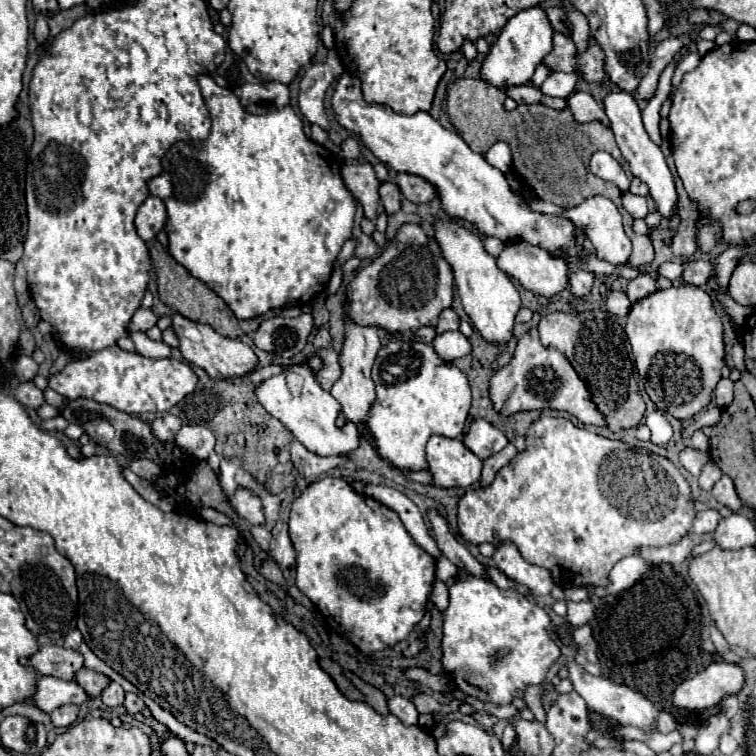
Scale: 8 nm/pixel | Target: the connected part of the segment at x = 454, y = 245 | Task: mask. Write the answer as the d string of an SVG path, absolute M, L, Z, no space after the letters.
M437 221L435 239L441 247L443 257L453 269L457 293L461 297L465 313L471 317L475 331L483 337L483 341L491 345L505 345L513 337L515 315L521 309L521 299L513 281L497 267L497 261L483 249L481 237L473 235L465 227L453 221Z

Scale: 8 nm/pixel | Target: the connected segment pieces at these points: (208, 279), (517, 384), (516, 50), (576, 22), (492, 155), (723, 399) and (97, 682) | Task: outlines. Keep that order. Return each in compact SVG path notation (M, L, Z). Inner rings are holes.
M199 75L197 81L213 119L211 135L199 147L175 143L165 153L163 173L149 181L151 195L161 197L167 207L169 253L209 285L239 319L291 305L301 307L327 287L337 253L351 237L355 201L341 179L339 161L324 145L307 139L303 121L291 107L253 115L241 107L233 91L219 87L209 75Z
M537 329L527 331L519 339L511 363L491 377L491 401L495 409L505 417L529 409L561 409L571 413L585 425L605 425L605 417L591 401L591 393L575 373L571 363L563 357L563 353L545 349L539 343Z
M531 7L509 19L497 41L489 47L489 53L481 61L481 81L497 87L509 89L515 85L523 85L533 77L533 71L543 61L543 57L551 51L553 27L541 7Z
M569 1L563 7L569 23L571 23L571 37L577 45L579 51L587 49L587 39L589 39L589 25L587 25L587 17L583 17L583 13L579 13L579 9L575 9L575 5L571 5Z
M503 141L495 143L495 145L485 153L485 157L487 157L487 161L489 161L493 167L501 169L503 173L507 173L507 171L511 169L511 161L513 161L513 157L511 157L509 145L503 143Z
M721 379L717 383L715 401L717 401L717 407L725 407L733 401L733 381L731 379Z
M83 667L83 669L77 673L75 679L77 679L77 683L79 683L91 697L99 697L101 691L111 683L111 679L109 679L107 675L97 673L97 671L93 671L93 669L87 669L87 667Z

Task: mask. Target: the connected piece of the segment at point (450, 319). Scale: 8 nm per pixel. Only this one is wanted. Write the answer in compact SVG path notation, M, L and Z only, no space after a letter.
M443 309L443 313L439 315L439 321L437 321L437 333L445 333L445 331L455 331L459 329L459 317L453 309Z

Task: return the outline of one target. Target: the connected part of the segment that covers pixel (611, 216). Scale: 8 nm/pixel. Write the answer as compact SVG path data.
M520 191L517 193L525 199L525 202L533 211L549 215L565 215L565 217L569 217L575 225L579 225L579 227L583 227L581 221L587 221L587 223L589 223L589 225L587 225L587 235L589 235L589 239L591 239L591 243L593 243L593 247L595 247L597 257L599 257L601 261L609 261L609 263L613 263L613 265L627 263L627 259L629 259L629 255L631 255L631 241L629 241L629 237L627 237L625 231L623 231L621 213L617 211L617 207L615 207L607 197L601 197L601 195L589 197L589 199L585 199L581 205L577 205L577 207L573 207L573 209L564 209L541 199L533 200L530 196Z

